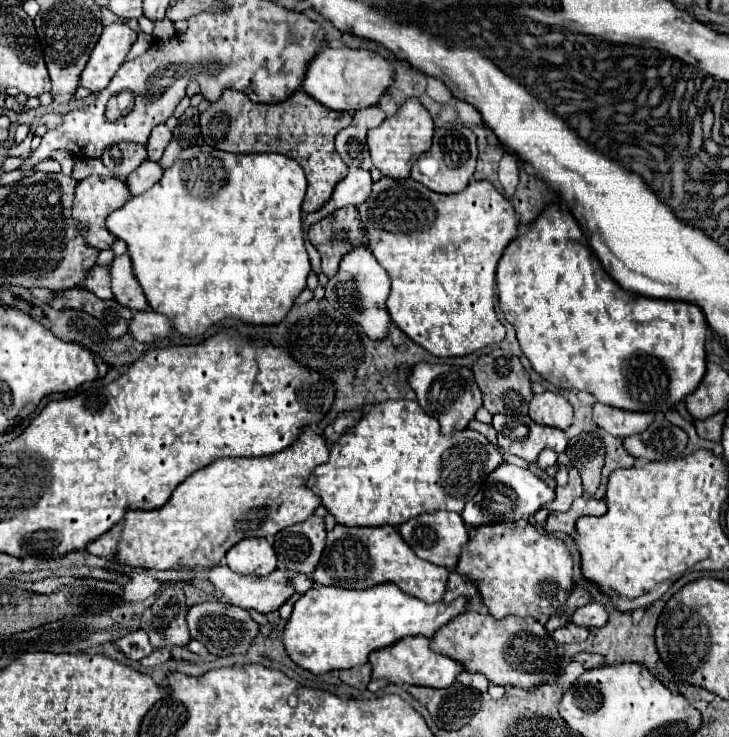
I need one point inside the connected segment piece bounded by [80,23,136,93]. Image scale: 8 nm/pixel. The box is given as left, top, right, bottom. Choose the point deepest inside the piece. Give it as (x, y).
(115, 42)

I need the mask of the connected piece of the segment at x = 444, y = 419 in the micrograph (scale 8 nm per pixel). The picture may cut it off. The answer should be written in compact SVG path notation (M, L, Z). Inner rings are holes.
M416 365L410 375L410 385L418 395L420 407L440 421L442 433L452 433L464 429L470 419L474 419L476 409L482 407L482 395L468 367L450 365Z

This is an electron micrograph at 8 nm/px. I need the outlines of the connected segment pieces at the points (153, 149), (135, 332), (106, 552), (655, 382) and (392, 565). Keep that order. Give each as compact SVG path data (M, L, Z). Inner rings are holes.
M166 125L154 127L150 133L150 139L148 139L148 159L158 161L170 141L172 141L172 131Z
M140 311L130 321L130 335L140 343L154 343L160 339L166 339L174 327L170 321L156 311Z
M124 523L114 525L114 529L110 529L106 535L98 537L96 541L92 541L86 547L86 551L92 553L92 555L98 555L98 557L104 557L104 559L114 559L116 557L116 549L118 549L118 541L122 537L122 525Z
M560 207L544 209L528 233L510 241L498 263L496 285L500 309L506 321L514 325L522 353L532 363L532 369L556 387L588 391L596 401L616 409L658 413L674 409L676 403L694 393L704 377L706 319L700 307L626 293L604 271L576 219L570 213L562 213Z
M336 525L328 531L326 547L312 573L312 581L320 585L336 585L344 589L368 589L384 581L396 583L404 593L420 597L422 601L440 601L446 591L448 571L428 563L402 541L400 533L392 527L342 527Z

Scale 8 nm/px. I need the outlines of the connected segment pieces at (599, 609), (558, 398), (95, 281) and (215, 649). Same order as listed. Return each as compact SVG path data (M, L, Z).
M592 601L592 603L576 609L572 623L582 625L582 627L604 627L608 623L608 611L602 603Z
M544 391L532 397L530 419L540 425L568 429L572 425L572 405L562 395Z
M94 265L90 269L90 273L86 275L86 283L84 287L88 291L92 291L96 297L100 299L114 299L114 293L110 289L110 271L108 267L102 267L102 265Z
M206 601L194 605L188 615L186 623L190 629L190 635L206 645L206 649L214 655L240 655L246 653L252 645L254 637L260 633L260 625L250 617L250 613L242 607L222 603L222 601Z

